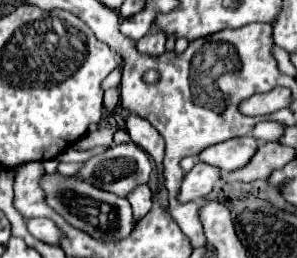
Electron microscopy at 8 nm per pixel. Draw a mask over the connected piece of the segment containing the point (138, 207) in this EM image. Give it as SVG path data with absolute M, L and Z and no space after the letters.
M146 183L144 185L138 185L136 189L132 189L126 199L132 205L132 211L134 211L134 219L136 221L142 219L150 211L150 207L152 207L152 201L150 201L152 199L152 191L150 191L150 187Z

